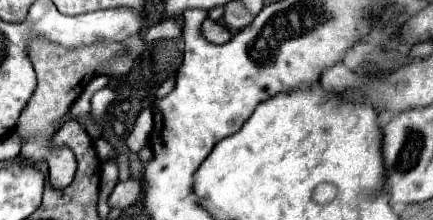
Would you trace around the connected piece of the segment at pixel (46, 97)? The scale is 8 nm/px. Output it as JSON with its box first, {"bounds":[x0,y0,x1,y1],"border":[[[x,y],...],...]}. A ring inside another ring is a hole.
{"bounds":[16,34,146,188],"border":[[[142,34],[130,38],[128,42],[120,42],[120,44],[98,42],[92,46],[78,48],[78,50],[64,50],[62,46],[48,42],[48,40],[32,42],[30,56],[32,56],[34,70],[38,74],[38,88],[16,124],[16,132],[24,138],[22,156],[26,156],[28,160],[46,160],[48,162],[50,184],[54,188],[66,188],[72,182],[74,172],[76,172],[76,158],[68,148],[50,148],[48,146],[48,142],[54,136],[56,122],[64,118],[68,108],[74,104],[74,100],[82,94],[82,90],[94,76],[126,74],[132,68],[132,62],[144,50],[146,50],[146,44],[142,42]],[[122,52],[126,52],[126,54],[122,54]]]}

